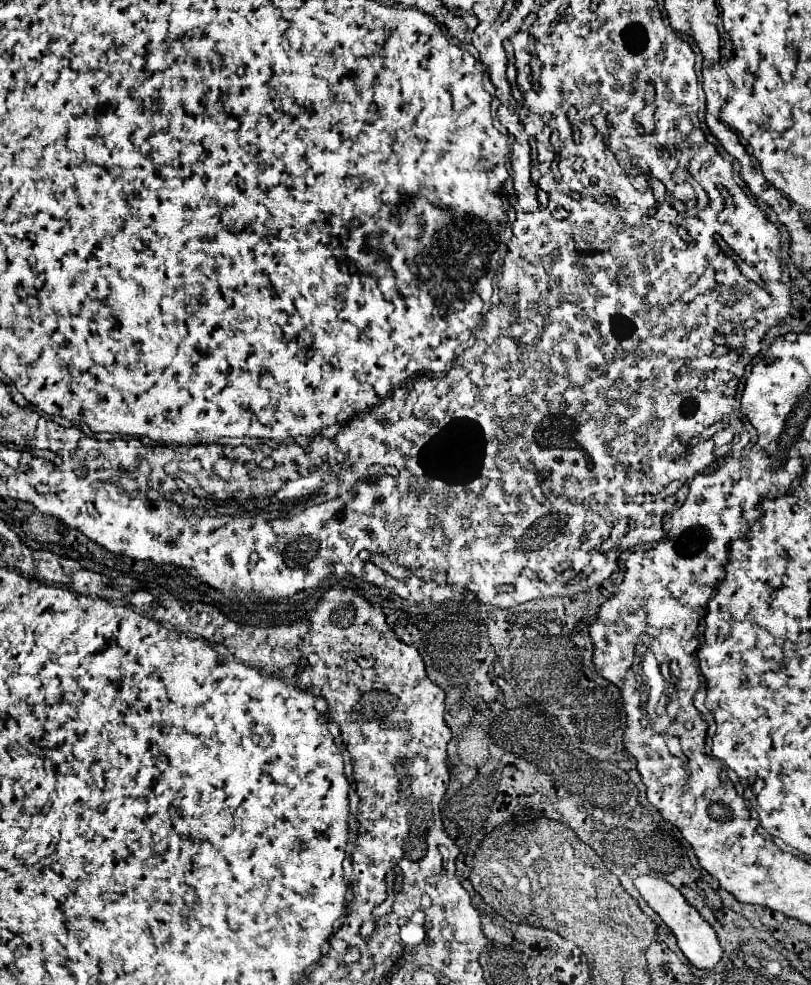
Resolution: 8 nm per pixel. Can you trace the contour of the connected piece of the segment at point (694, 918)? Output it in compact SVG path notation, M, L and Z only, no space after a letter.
M640 875L634 881L636 889L644 897L644 901L660 915L660 919L670 927L674 933L680 951L686 955L686 959L696 967L696 969L712 969L720 959L722 959L722 947L718 943L718 937L714 929L700 917L700 913L682 897L676 887L672 887L668 881L660 877L650 877L650 875Z

